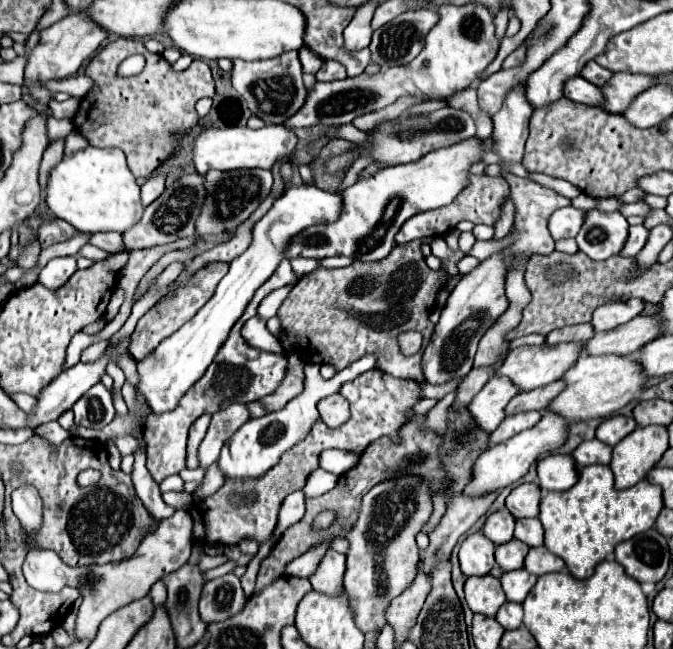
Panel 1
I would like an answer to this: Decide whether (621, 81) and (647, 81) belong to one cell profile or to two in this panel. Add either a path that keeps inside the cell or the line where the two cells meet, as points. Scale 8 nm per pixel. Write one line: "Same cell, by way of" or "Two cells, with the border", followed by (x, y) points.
Same cell, by way of (634, 81)

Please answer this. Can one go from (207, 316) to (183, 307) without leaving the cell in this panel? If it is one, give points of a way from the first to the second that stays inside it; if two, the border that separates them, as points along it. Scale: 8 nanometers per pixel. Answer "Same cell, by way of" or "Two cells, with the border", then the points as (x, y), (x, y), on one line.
Two cells, with the border (137, 361), (149, 355), (152, 350), (158, 347), (162, 340), (169, 338), (198, 313), (198, 310), (214, 295), (219, 281), (228, 273), (229, 263)

